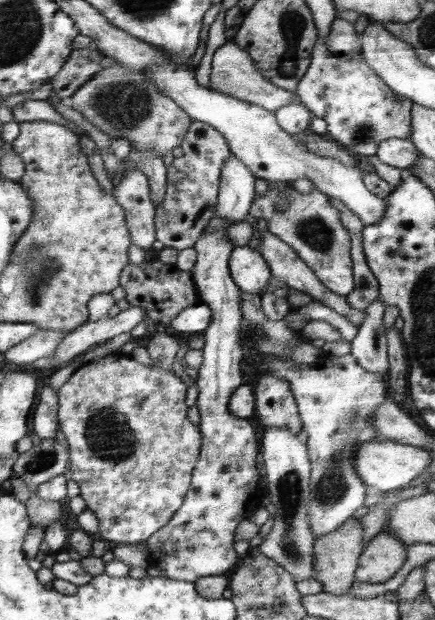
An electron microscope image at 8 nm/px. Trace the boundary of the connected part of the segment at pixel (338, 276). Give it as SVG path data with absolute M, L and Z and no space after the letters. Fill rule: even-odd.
M292 186L269 188L265 195L254 195L249 206L249 216L265 220L267 231L287 244L297 256L308 265L316 279L336 295L345 297L353 290L353 269L350 257L350 236L341 221L339 209L333 208L324 193L312 189L307 194L297 193ZM285 199L287 208L280 208L277 202Z

